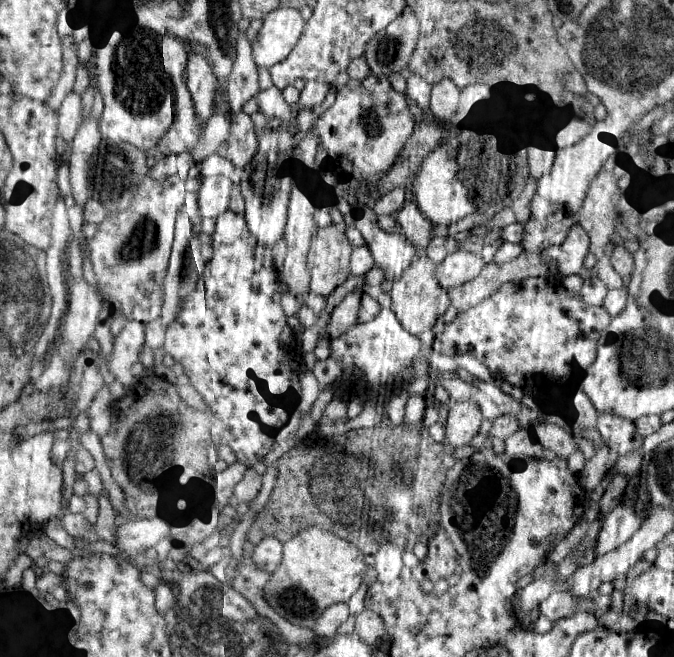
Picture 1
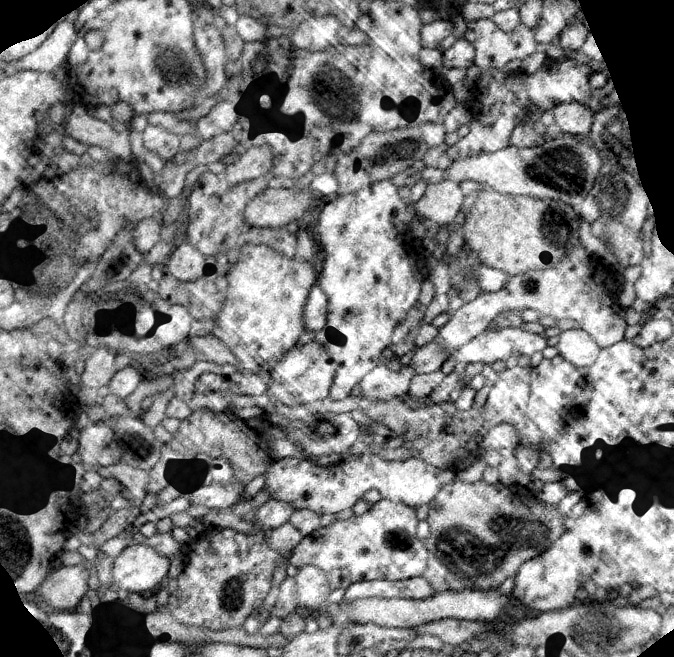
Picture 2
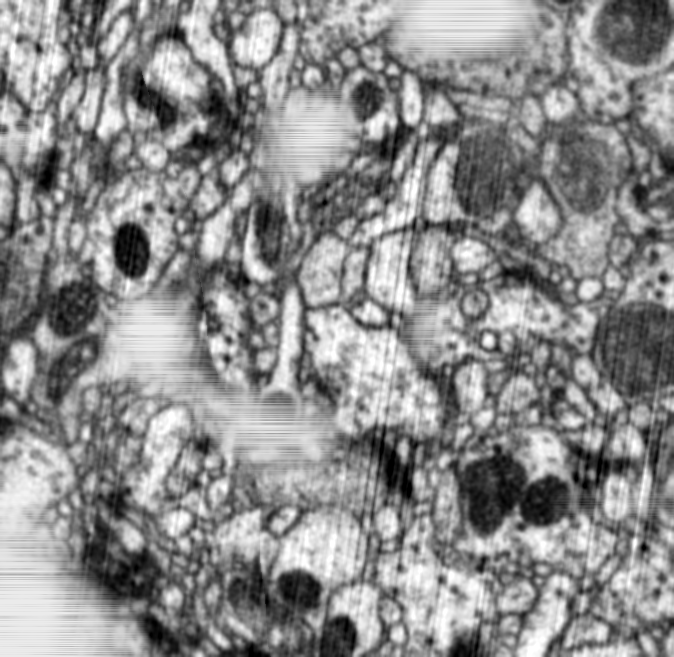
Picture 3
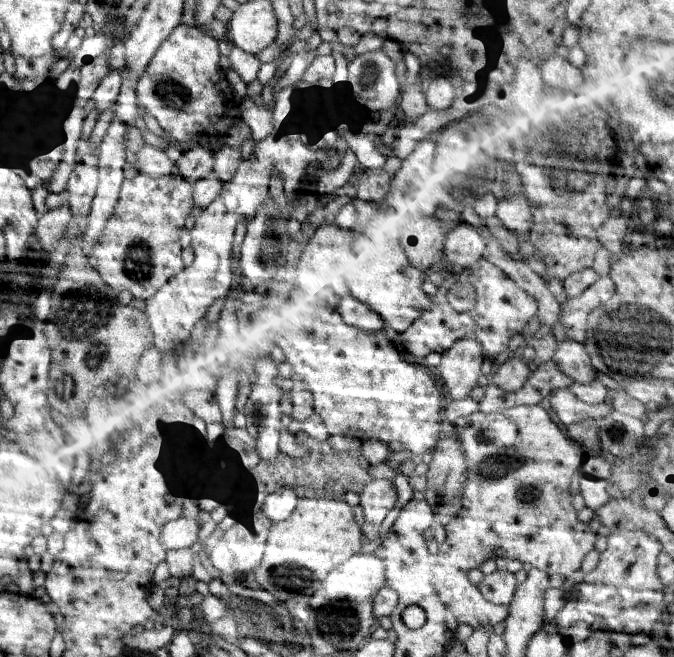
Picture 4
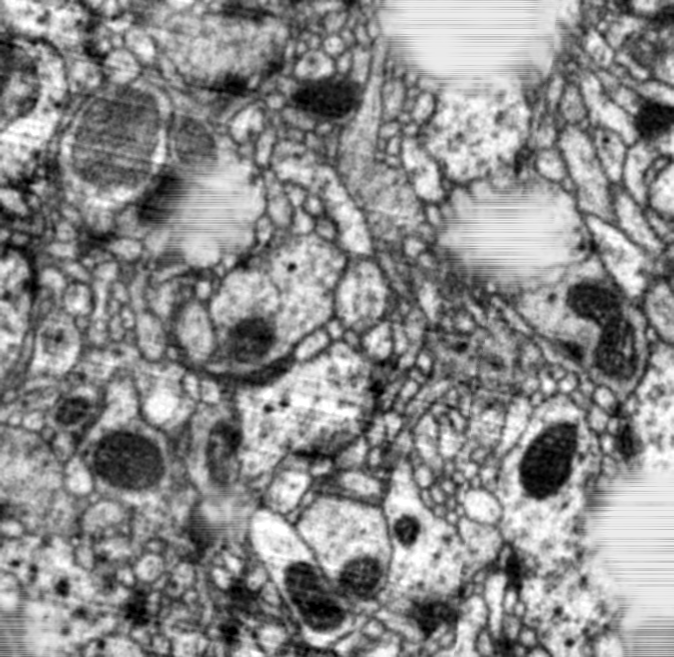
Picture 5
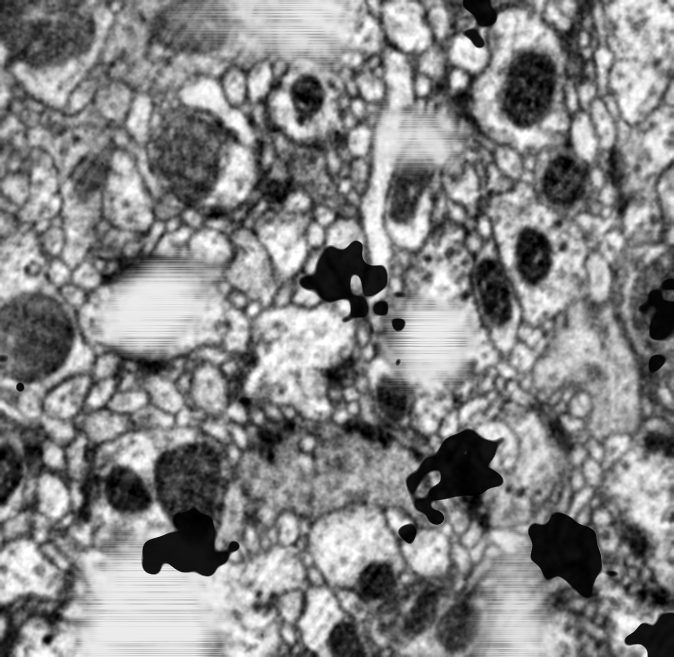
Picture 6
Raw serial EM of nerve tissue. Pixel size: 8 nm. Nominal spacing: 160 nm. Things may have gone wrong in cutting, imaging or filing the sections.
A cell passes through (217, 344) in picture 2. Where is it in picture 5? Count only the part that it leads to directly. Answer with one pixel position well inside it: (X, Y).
(278, 208)

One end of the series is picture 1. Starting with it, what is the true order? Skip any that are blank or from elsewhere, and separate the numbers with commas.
1, 6, 3, 4, 2, 5

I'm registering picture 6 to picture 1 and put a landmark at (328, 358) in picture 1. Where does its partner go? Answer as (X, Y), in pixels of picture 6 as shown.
(346, 341)

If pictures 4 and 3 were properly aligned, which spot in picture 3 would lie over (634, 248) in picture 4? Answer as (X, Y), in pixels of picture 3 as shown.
(644, 254)

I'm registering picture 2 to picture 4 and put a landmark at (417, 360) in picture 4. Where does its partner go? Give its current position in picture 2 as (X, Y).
(311, 239)

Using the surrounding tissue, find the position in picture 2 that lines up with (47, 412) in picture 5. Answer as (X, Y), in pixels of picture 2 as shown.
(242, 47)

